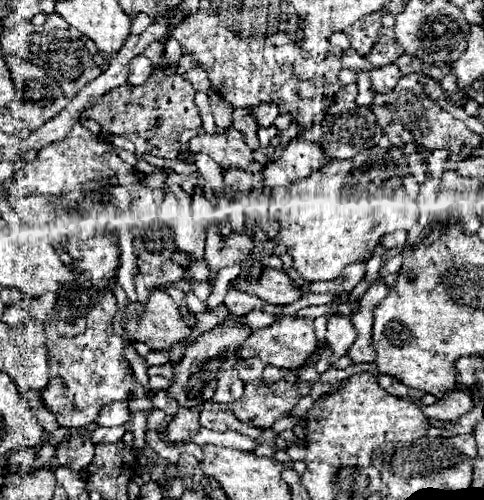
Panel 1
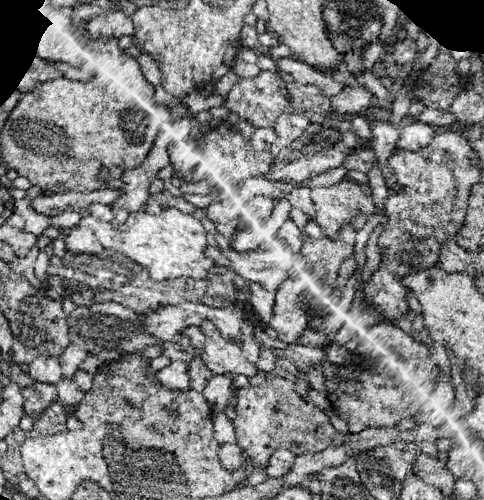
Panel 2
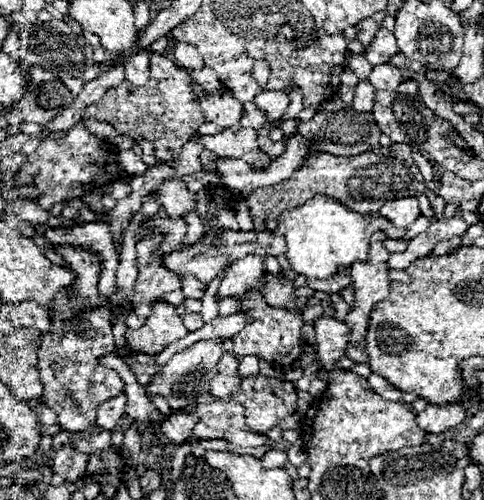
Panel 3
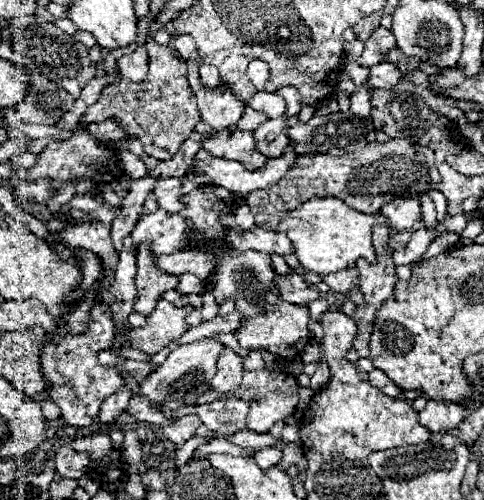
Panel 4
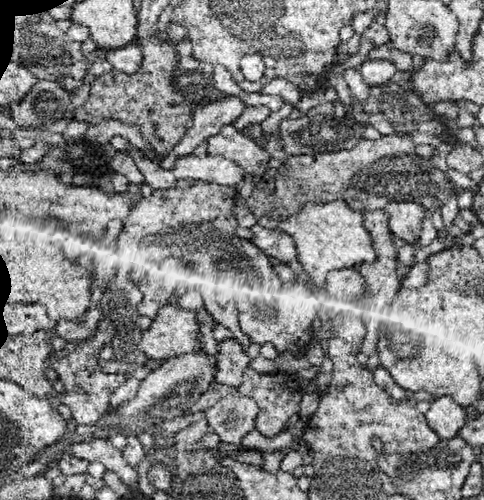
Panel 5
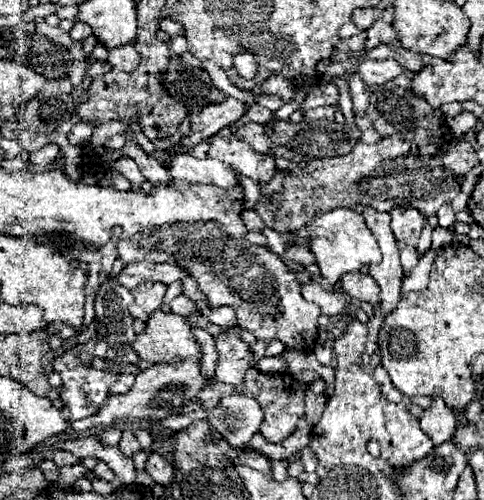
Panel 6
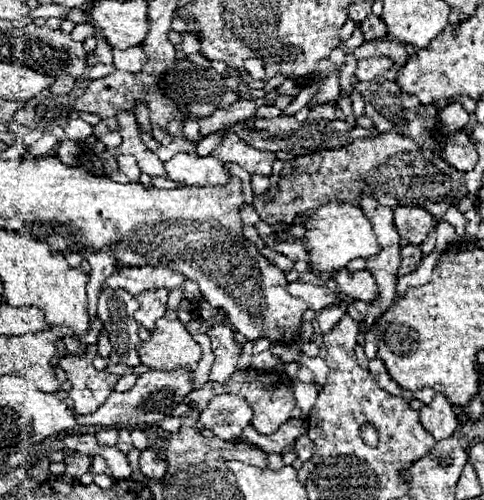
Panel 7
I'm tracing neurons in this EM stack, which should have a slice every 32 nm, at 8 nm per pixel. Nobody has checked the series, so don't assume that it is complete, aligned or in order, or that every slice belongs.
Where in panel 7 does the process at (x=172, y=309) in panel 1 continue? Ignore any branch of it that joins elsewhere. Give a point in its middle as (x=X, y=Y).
(x=170, y=348)

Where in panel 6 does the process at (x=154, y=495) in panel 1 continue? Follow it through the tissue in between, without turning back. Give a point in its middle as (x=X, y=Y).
(x=160, y=469)

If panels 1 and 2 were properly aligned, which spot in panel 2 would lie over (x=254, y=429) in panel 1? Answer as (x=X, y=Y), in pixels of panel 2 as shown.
(x=280, y=76)

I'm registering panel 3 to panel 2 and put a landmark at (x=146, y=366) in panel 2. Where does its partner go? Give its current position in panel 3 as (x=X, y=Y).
(x=301, y=105)

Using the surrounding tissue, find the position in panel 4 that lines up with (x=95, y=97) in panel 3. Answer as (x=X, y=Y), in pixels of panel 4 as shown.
(x=94, y=98)

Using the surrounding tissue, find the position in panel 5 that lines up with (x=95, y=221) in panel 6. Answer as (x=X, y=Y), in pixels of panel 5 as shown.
(x=89, y=218)

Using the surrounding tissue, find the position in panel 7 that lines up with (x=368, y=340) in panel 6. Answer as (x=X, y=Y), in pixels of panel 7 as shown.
(x=360, y=332)

